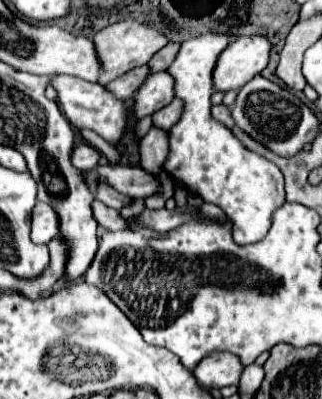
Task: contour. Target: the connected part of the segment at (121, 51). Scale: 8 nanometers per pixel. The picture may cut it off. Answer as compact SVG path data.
M132 19L118 21L114 25L108 25L106 29L98 31L94 35L94 47L96 47L96 57L100 61L100 85L106 85L108 81L114 81L116 77L124 75L126 71L146 65L156 51L160 51L168 39L162 33L156 33L156 29L148 29L146 25L140 25Z

